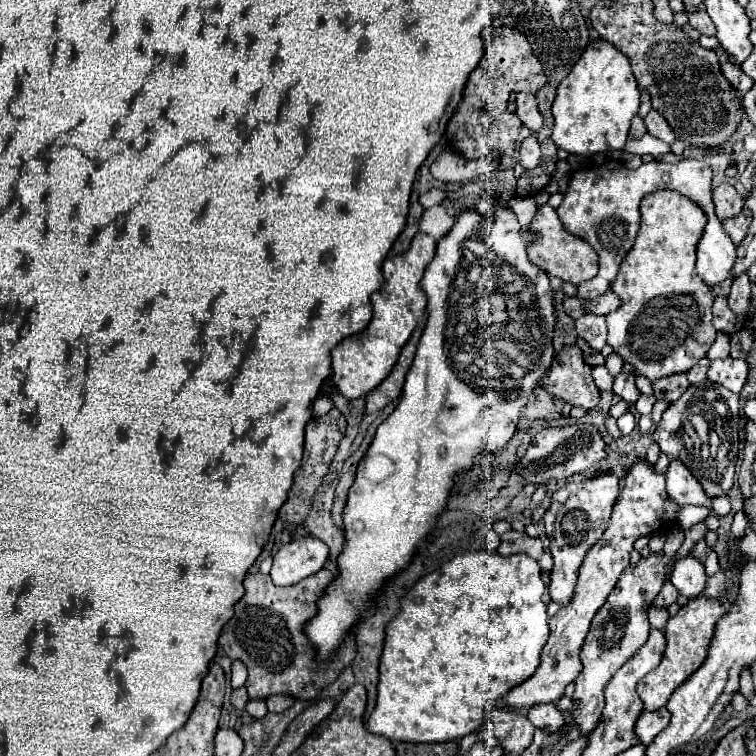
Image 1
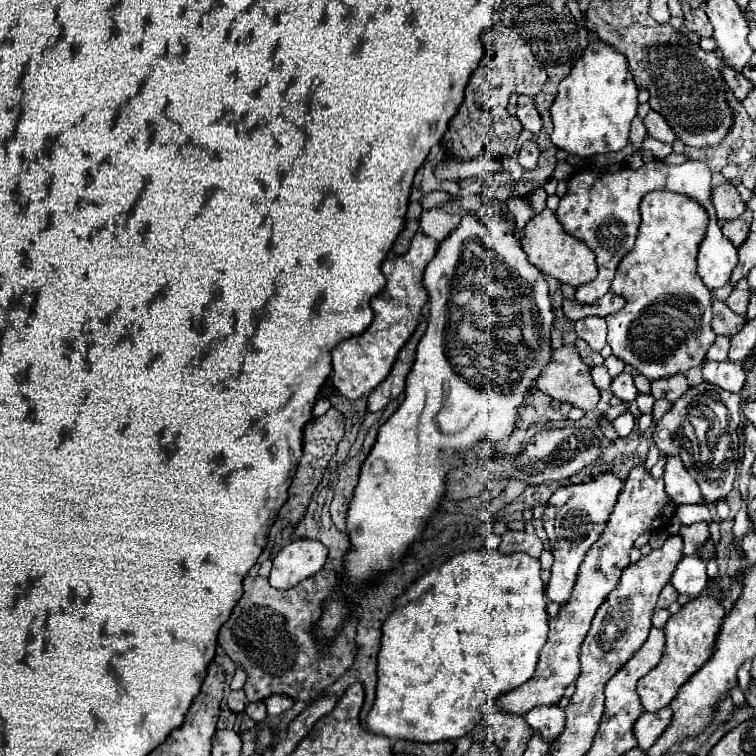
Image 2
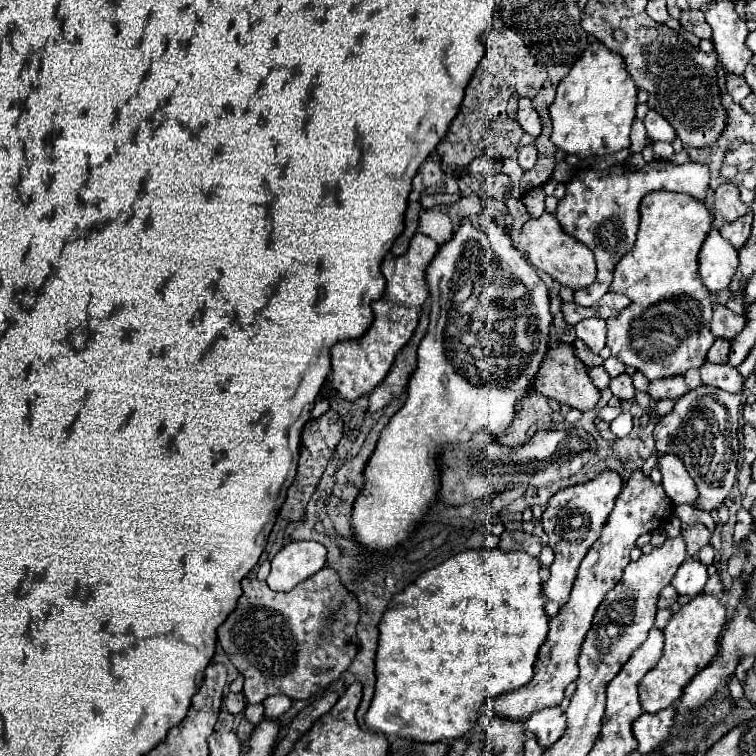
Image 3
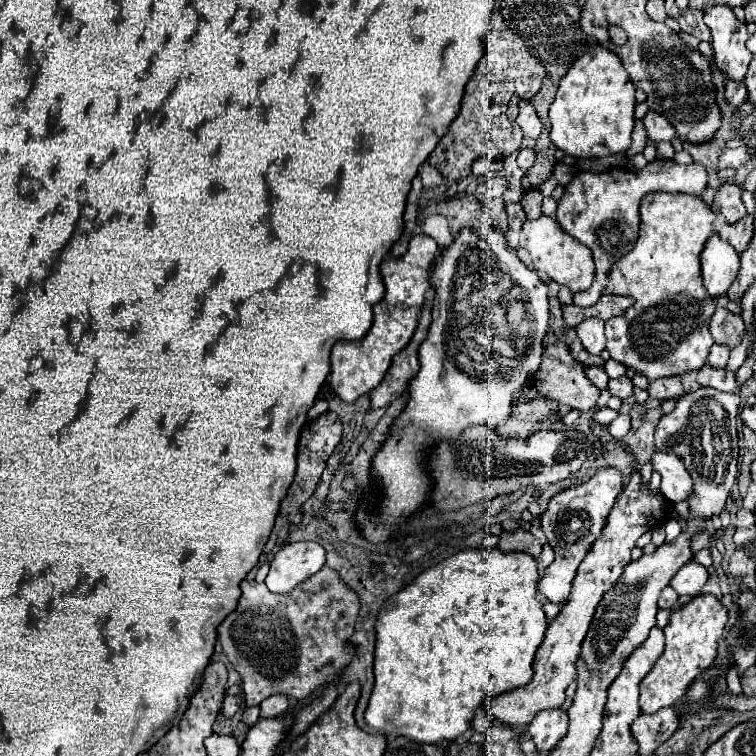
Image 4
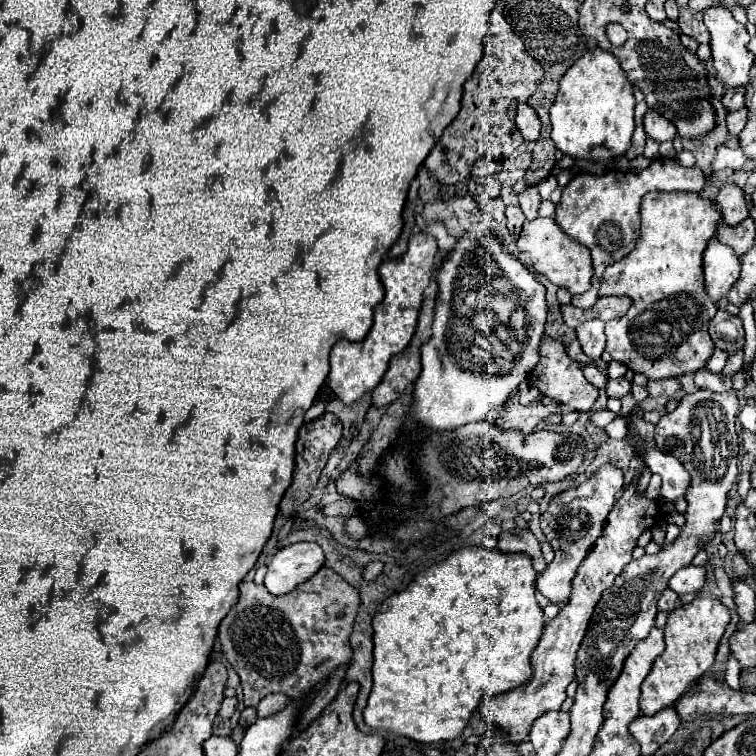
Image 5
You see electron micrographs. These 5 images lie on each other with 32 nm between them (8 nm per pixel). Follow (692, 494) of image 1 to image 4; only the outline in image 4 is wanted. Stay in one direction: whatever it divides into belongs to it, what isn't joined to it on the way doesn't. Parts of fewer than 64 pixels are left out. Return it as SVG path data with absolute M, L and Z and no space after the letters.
M654 452L650 456L652 470L662 476L662 496L670 502L682 502L688 500L692 494L692 478L688 476L684 464L672 454Z

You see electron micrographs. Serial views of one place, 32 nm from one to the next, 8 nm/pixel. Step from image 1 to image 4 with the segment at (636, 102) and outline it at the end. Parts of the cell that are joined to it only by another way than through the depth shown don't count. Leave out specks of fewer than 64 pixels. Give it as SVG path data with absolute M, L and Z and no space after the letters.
M592 46L560 80L556 100L550 106L550 140L574 158L604 158L626 152L634 130L634 84L628 80L614 52Z

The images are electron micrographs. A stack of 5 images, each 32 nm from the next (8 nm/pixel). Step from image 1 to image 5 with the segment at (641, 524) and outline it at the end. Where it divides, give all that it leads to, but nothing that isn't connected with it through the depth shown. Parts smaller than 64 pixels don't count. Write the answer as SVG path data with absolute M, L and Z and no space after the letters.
M636 484L624 490L622 498L614 504L602 536L596 540L594 548L588 552L588 556L582 560L578 568L578 576L572 580L572 594L568 604L558 612L556 618L544 624L544 632L540 636L540 642L536 644L530 664L532 664L532 676L524 684L524 688L514 688L510 692L504 692L500 696L486 696L482 706L479 706L481 718L488 726L487 731L498 730L508 736L510 742L520 744L530 732L530 726L536 718L540 718L548 710L558 710L566 698L566 686L576 678L574 674L574 660L576 660L576 648L580 646L580 640L584 638L588 620L594 612L596 602L600 600L602 592L612 586L614 578L624 570L624 566L632 560L632 550L636 546L638 536L658 524L660 520L660 508L658 502L648 500L644 494L636 494Z

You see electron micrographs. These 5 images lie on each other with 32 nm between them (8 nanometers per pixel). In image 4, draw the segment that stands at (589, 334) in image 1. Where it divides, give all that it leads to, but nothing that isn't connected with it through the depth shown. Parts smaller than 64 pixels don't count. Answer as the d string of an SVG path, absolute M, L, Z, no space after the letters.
M600 318L584 320L584 324L576 326L576 334L578 334L578 338L588 354L598 356L604 350L604 344L606 344L604 320L600 320Z

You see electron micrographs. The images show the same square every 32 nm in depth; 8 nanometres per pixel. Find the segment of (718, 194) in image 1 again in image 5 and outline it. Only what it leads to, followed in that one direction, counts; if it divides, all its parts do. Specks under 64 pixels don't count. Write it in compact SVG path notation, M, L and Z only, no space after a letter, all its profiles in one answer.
M722 184L716 196L716 206L722 212L722 218L728 226L738 226L744 218L750 216L744 192L734 184Z

